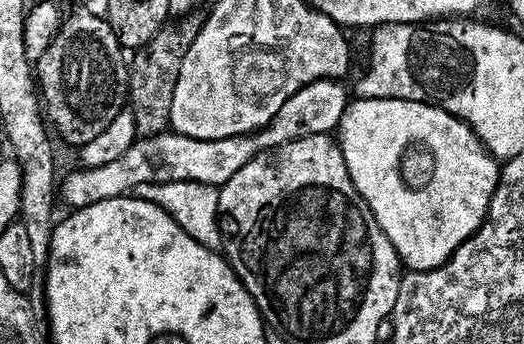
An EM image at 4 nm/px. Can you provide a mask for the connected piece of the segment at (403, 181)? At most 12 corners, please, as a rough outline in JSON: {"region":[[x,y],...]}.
{"region":[[355,100],[352,183],[431,273],[486,221],[500,165],[425,101]]}

